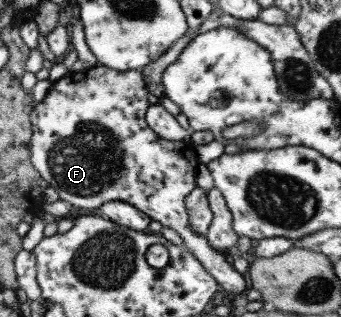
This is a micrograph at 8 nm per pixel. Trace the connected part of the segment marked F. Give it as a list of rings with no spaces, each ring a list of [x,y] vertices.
[[[104,65],[67,71],[51,83],[43,99],[33,106],[29,115],[31,138],[29,139],[29,159],[33,169],[41,179],[52,187],[61,201],[75,207],[77,212],[96,212],[102,203],[118,201],[128,203],[142,211],[162,227],[177,233],[182,246],[199,261],[205,271],[228,293],[241,294],[249,289],[245,275],[235,271],[227,263],[226,255],[213,251],[204,236],[191,231],[188,215],[184,208],[184,197],[196,186],[196,167],[199,165],[191,141],[163,140],[153,134],[144,121],[149,106],[147,88],[138,70],[115,71]]]

